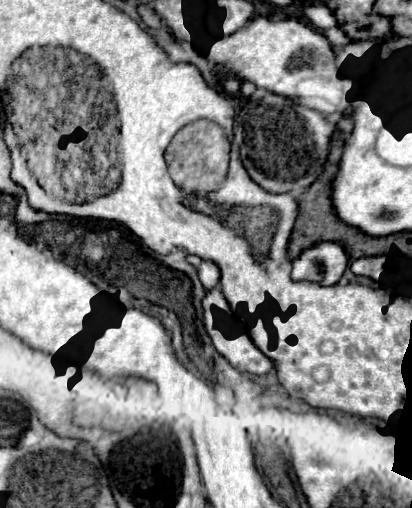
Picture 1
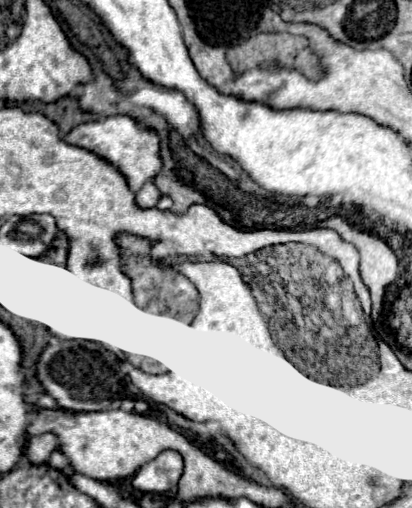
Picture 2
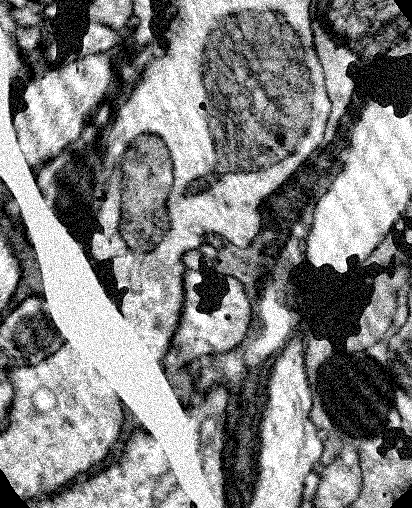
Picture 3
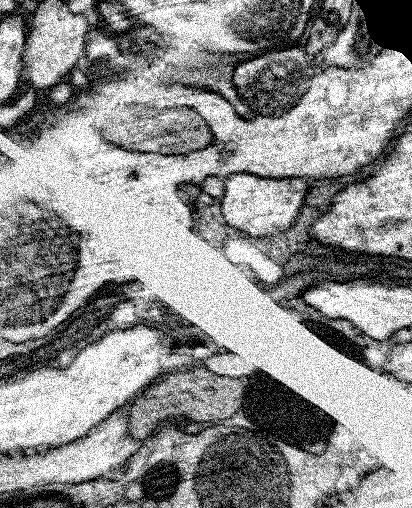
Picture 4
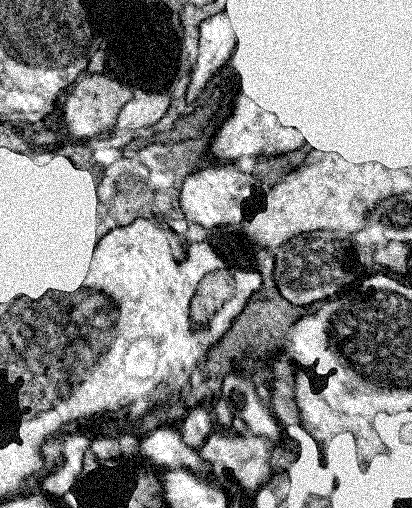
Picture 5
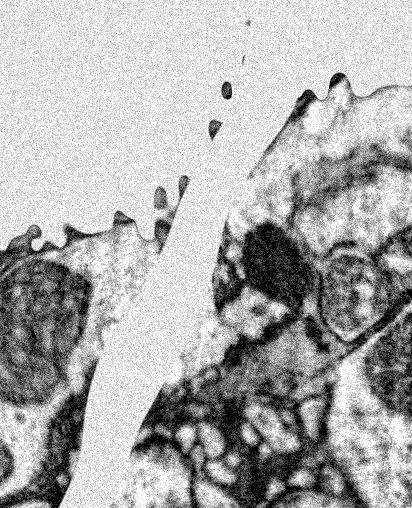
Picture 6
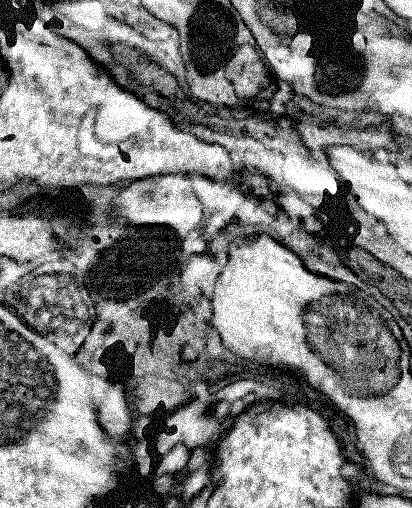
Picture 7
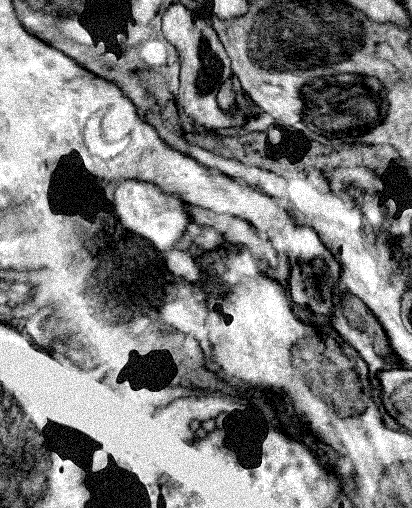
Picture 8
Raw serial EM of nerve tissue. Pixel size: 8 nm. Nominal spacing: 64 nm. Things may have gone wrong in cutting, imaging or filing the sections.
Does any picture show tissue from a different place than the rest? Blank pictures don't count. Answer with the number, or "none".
none

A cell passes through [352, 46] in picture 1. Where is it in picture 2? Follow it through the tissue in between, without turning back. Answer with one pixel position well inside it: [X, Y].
[39, 448]

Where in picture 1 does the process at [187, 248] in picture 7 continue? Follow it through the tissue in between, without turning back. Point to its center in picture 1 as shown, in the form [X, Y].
[209, 275]

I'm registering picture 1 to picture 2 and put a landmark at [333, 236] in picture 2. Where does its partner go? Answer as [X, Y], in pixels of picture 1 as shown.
[25, 203]

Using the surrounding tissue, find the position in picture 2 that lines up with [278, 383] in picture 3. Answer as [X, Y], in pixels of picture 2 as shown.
[156, 54]

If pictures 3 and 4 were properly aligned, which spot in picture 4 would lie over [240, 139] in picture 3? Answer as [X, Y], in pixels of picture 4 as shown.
[47, 243]

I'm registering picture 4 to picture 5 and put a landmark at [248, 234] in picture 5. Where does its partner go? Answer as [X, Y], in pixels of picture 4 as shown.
[249, 154]

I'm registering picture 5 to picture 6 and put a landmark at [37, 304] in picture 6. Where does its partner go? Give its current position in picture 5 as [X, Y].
[45, 332]

